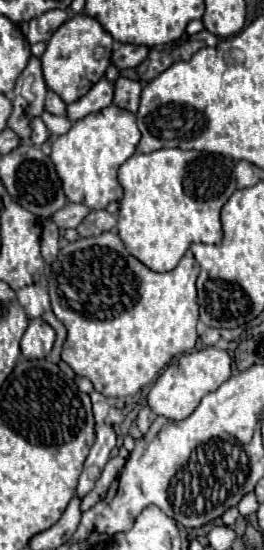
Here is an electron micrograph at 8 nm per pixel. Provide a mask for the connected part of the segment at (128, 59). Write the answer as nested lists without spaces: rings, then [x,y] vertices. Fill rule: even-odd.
[[[116,44],[114,48],[114,56],[112,56],[112,62],[118,66],[118,68],[136,68],[140,66],[146,56],[148,56],[150,48],[148,46],[134,46],[134,44]]]

